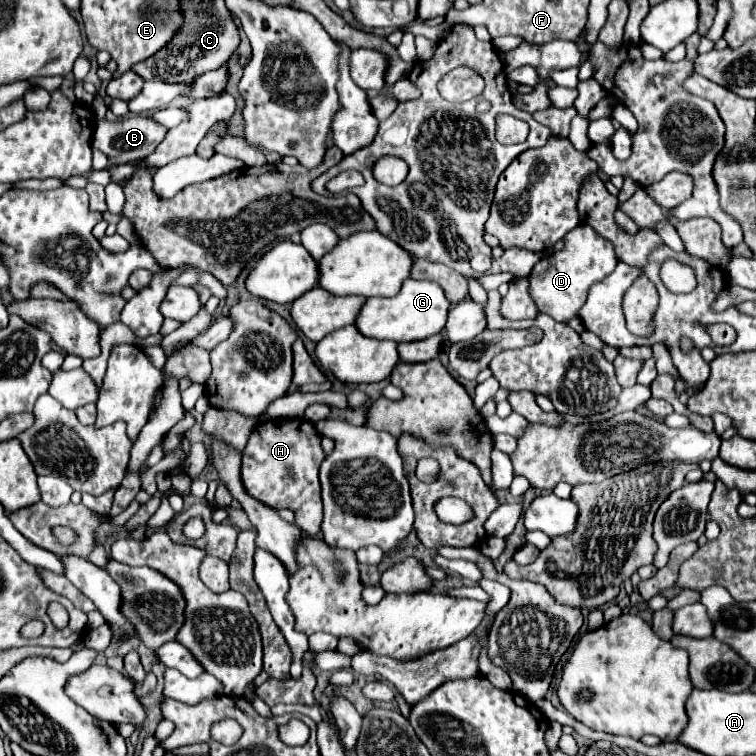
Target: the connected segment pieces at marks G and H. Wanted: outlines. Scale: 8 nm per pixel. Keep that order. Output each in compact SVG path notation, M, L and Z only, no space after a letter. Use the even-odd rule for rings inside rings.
M407 279L397 297L393 297L393 299L379 299L379 297L367 299L355 325L357 325L357 329L361 329L361 333L365 337L391 339L397 343L419 341L419 339L427 339L427 337L433 337L443 331L443 327L447 323L449 307L451 307L451 303L447 301L439 283Z
M303 417L261 421L243 449L243 485L249 495L269 507L291 507L297 517L297 527L305 535L315 537L321 531L323 519L319 489L319 465L323 459L321 435L311 421L305 421Z

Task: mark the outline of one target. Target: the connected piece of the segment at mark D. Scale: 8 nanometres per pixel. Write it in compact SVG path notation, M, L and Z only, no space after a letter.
M577 225L577 229L565 235L565 249L555 251L553 257L543 257L529 275L529 293L535 299L539 311L547 313L555 321L569 321L577 317L577 311L583 307L589 285L601 281L617 266L617 257L613 243L601 237L589 225Z

